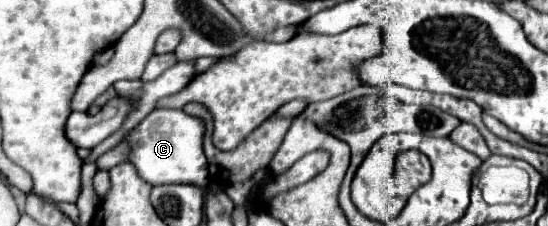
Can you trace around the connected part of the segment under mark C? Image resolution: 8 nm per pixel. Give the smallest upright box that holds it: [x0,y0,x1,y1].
[124,109,208,187]

